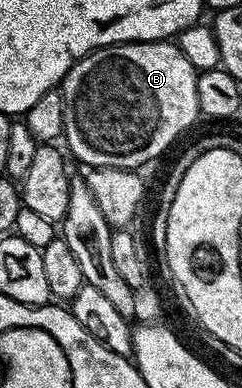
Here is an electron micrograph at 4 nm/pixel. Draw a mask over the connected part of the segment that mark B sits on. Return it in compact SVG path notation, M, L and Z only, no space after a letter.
M150 41L148 43L114 43L112 47L98 47L90 55L85 55L74 67L65 74L59 84L59 90L63 97L63 121L65 129L63 132L63 143L69 146L68 154L85 163L90 167L127 167L130 169L141 169L144 163L157 159L196 119L199 119L197 109L197 76L199 71L193 67L191 61L184 56L178 44L173 41Z

